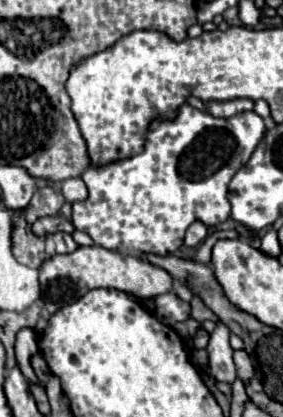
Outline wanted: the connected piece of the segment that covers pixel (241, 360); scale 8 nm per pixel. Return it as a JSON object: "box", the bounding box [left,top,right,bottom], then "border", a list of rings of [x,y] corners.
{"box":[234,350,254,382],"border":[[[236,350],[234,352],[234,364],[238,368],[238,376],[248,382],[252,376],[254,376],[254,366],[252,366],[252,360],[250,356],[244,352],[244,350]]]}

